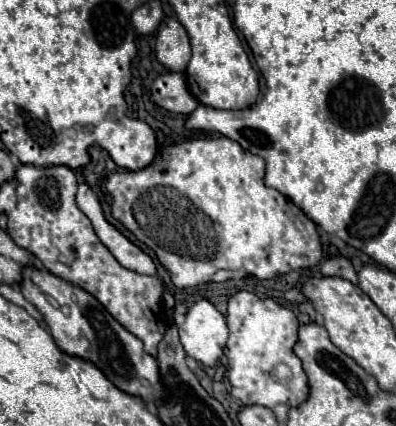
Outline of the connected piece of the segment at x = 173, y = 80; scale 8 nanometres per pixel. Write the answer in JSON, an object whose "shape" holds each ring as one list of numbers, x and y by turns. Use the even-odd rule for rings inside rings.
{"shape":[[164,73,156,77,152,83,152,101,172,113,182,115,188,115,194,107,198,107,198,101,186,89,184,73]]}

